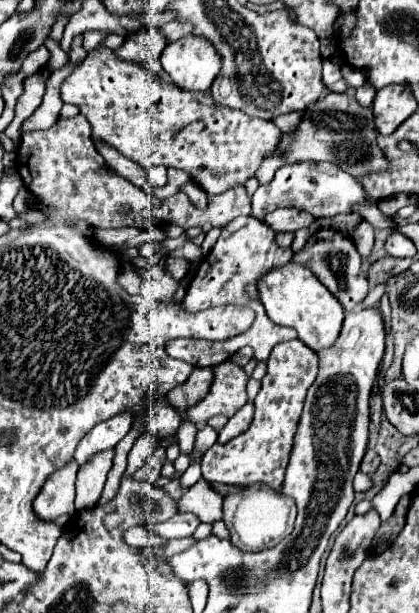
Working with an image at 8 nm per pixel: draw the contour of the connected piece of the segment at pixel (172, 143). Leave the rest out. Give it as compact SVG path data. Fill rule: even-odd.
M98 47L90 51L88 57L80 65L76 65L74 71L64 79L62 99L64 103L74 103L80 107L80 113L86 115L92 125L94 141L102 141L114 147L120 155L132 159L142 169L156 165L182 169L200 189L204 189L208 195L216 195L226 193L236 185L244 185L250 177L254 177L264 157L270 157L272 151L278 149L282 131L274 123L248 117L246 113L232 111L228 107L198 103L194 99L188 99L188 91L166 83L156 73L128 61L118 61L120 57L116 57L114 49Z

